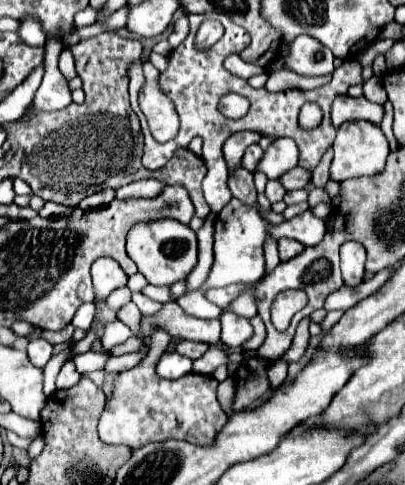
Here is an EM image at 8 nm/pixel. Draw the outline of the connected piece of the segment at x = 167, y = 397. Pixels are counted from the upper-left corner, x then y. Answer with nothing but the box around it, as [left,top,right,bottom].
[98,329,228,449]

